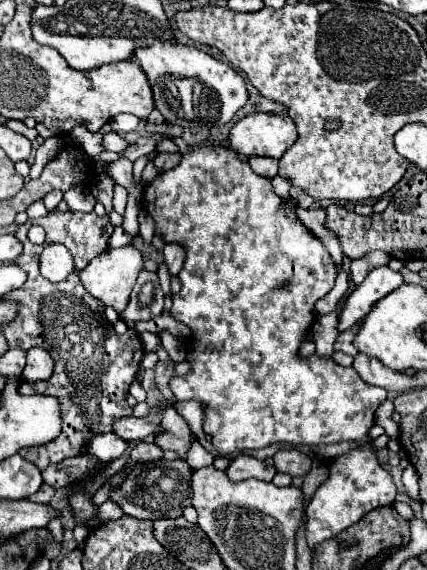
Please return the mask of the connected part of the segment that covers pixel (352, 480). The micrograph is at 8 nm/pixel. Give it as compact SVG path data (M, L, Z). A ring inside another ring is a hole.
M197 146L193 148L193 152L185 154L179 162L177 168L173 170L167 170L167 172L161 172L157 176L157 180L145 188L145 196L143 196L143 208L153 216L155 220L155 230L159 234L163 234L165 242L177 242L181 246L185 246L187 250L187 256L185 256L185 264L183 264L183 270L179 272L179 278L181 278L181 292L177 296L173 296L173 308L171 308L171 316L183 324L187 324L193 332L191 336L191 348L193 352L189 354L189 362L191 362L191 372L185 374L185 376L179 376L179 378L173 378L171 380L171 390L173 394L177 396L177 400L201 400L205 402L205 424L203 424L203 430L207 434L213 436L213 446L215 450L219 452L237 452L237 450L245 450L249 446L271 446L275 442L289 442L289 444L329 444L329 442L343 442L343 440L351 440L355 438L357 442L363 442L363 446L355 452L349 452L345 456L339 456L339 458L333 458L331 460L331 474L327 478L325 484L319 486L319 490L315 492L315 496L311 498L309 506L307 506L307 524L305 524L305 538L307 538L307 544L313 548L315 544L319 544L321 540L327 540L339 532L343 532L345 528L349 528L351 524L359 522L363 518L363 514L367 514L369 510L373 510L375 506L389 506L395 502L395 494L397 494L397 488L391 480L391 474L387 470L383 470L377 462L377 454L373 448L369 448L369 428L375 424L375 408L379 408L379 404L387 398L387 392L383 388L375 388L375 386L369 386L367 382L363 382L359 378L359 374L353 370L353 368L343 368L339 364L335 364L331 358L317 358L317 356L309 356L309 358L301 358L297 354L299 350L299 344L303 342L303 336L307 334L307 330L311 328L315 316L313 316L313 306L319 298L323 298L335 284L335 264L333 264L333 258L329 256L329 252L325 250L323 242L313 236L313 232L309 232L295 216L295 210L293 210L293 202L295 200L281 200L273 188L271 188L271 182L269 178L263 178L263 176L257 176L247 162L243 162L237 152L233 152L231 148L223 148L223 146Z

